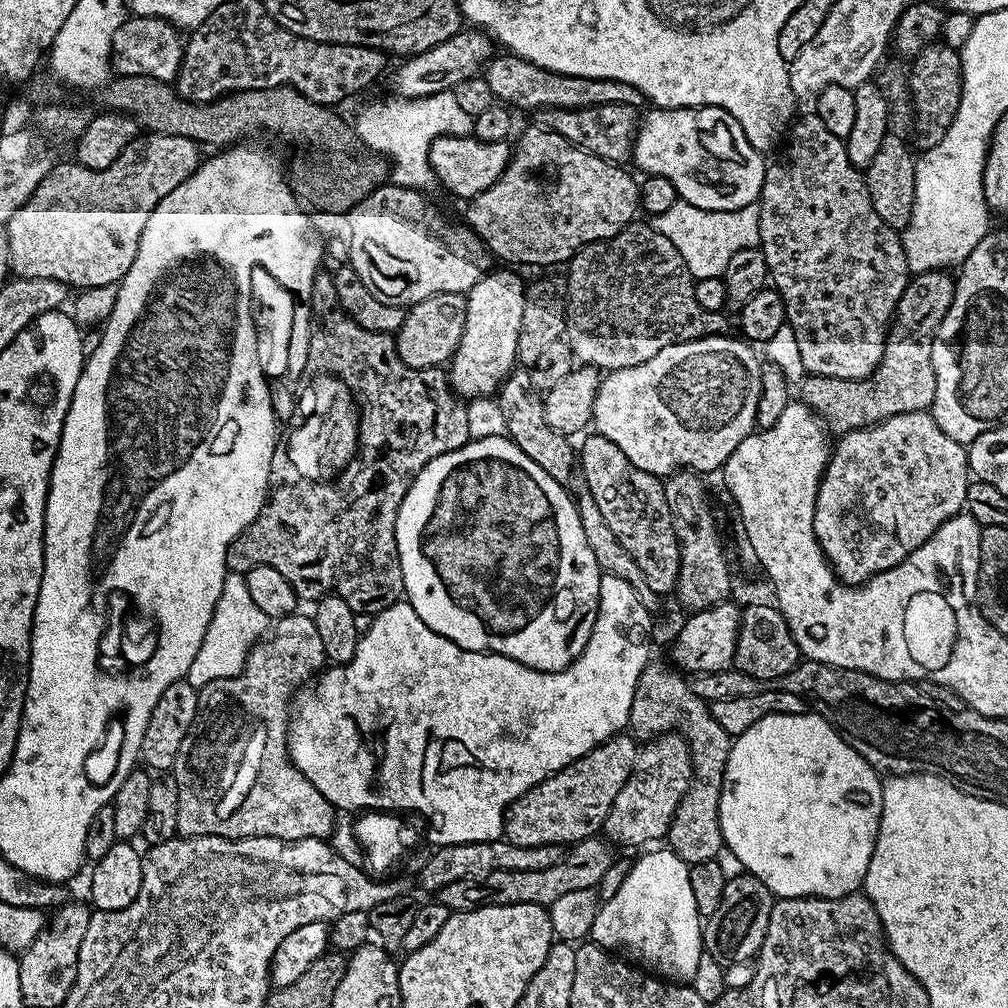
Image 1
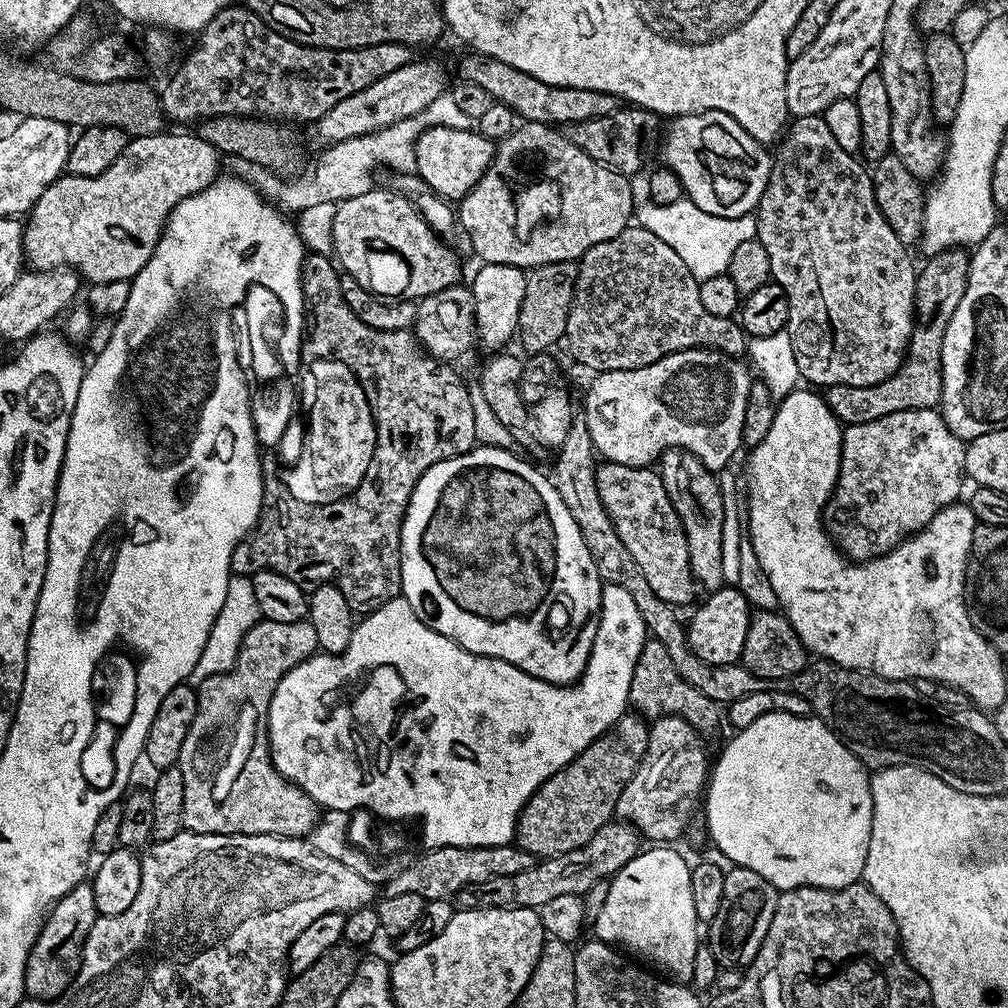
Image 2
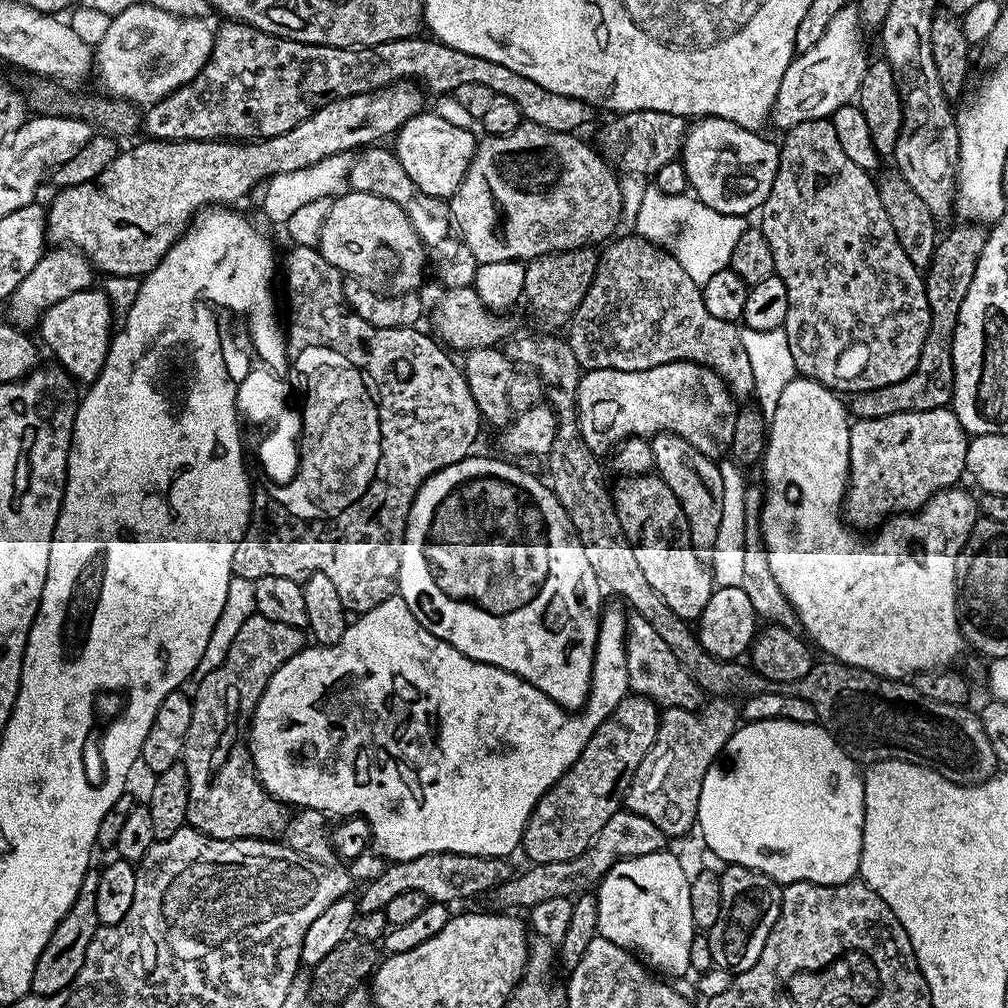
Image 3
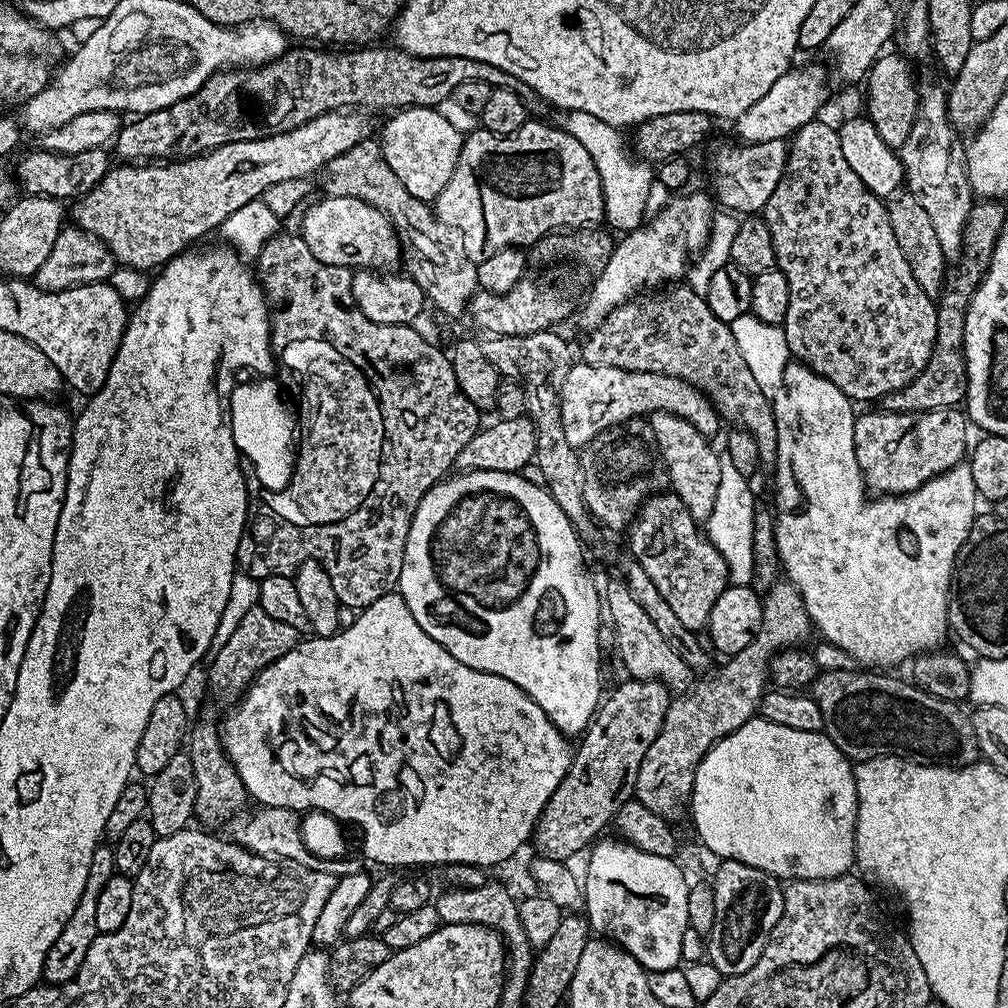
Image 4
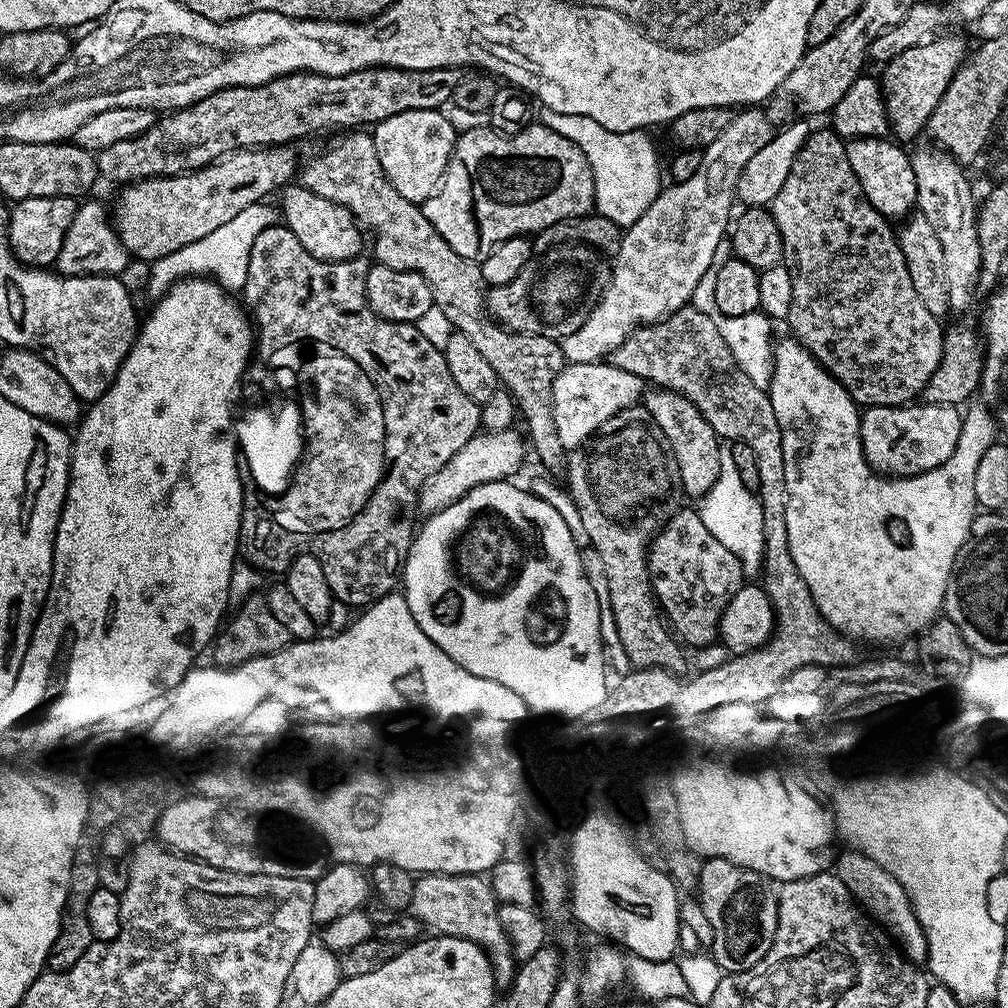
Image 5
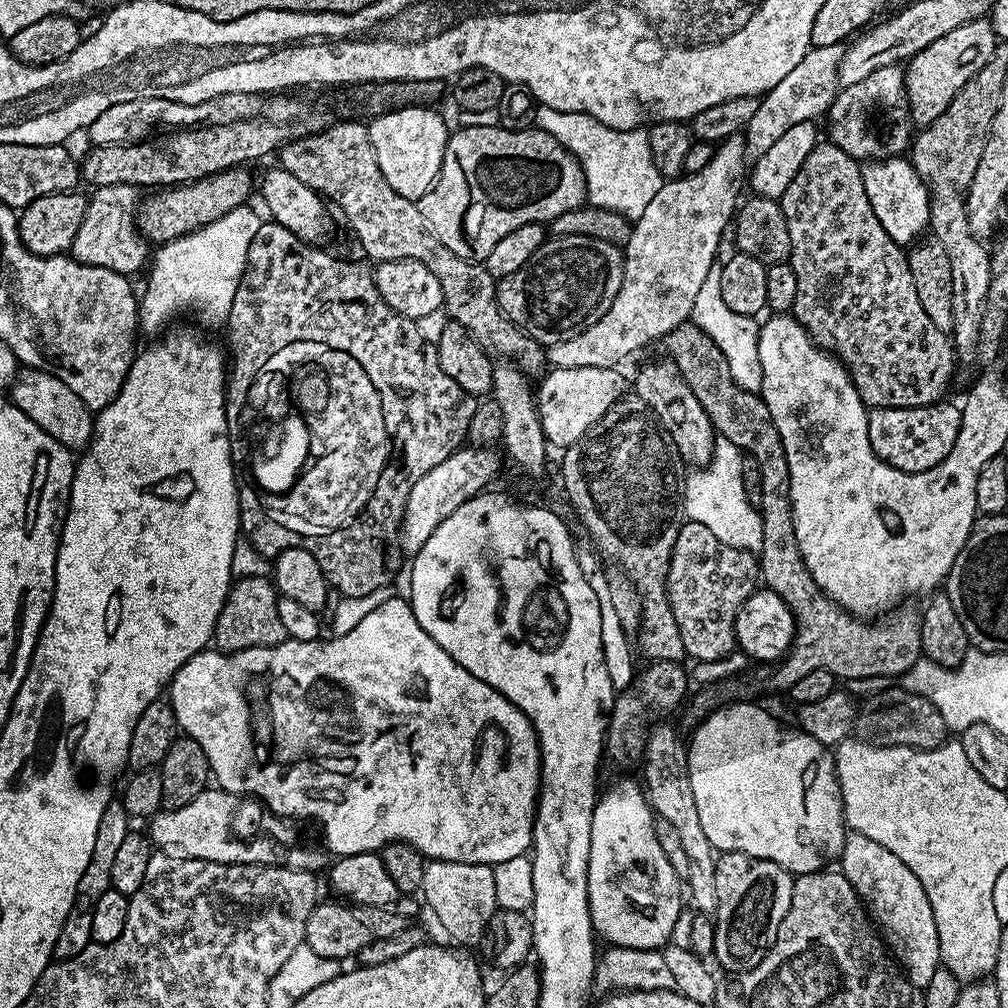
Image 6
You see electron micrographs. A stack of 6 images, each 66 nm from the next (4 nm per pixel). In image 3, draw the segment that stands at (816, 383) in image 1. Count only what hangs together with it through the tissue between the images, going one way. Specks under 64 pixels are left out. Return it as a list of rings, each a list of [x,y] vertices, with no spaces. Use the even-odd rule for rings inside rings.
[[[960,222],[957,228],[943,233],[932,255],[932,263],[926,269],[924,289],[930,302],[930,330],[918,358],[918,366],[902,382],[894,386],[882,386],[878,390],[857,392],[851,397],[850,412],[861,420],[889,416],[895,412],[925,412],[935,408],[949,407],[952,399],[952,339],[958,322],[958,310],[962,310],[962,298],[974,282],[974,270],[978,270],[978,258],[982,258],[982,246],[986,246],[988,233],[985,225],[979,222]]]

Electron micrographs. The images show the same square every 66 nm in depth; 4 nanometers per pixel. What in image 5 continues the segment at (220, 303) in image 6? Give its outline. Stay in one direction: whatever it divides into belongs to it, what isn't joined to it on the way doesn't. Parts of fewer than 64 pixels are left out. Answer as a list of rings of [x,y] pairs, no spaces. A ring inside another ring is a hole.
[[[261,202],[254,206],[246,206],[235,218],[230,218],[226,226],[218,226],[206,238],[198,238],[198,242],[190,242],[190,246],[182,246],[182,250],[174,250],[174,254],[166,254],[162,258],[151,261],[148,272],[148,292],[152,298],[159,298],[178,280],[190,276],[211,278],[225,290],[243,289],[246,274],[250,266],[250,250],[254,246],[254,238],[262,234],[262,230],[273,227],[278,220],[278,212]]]

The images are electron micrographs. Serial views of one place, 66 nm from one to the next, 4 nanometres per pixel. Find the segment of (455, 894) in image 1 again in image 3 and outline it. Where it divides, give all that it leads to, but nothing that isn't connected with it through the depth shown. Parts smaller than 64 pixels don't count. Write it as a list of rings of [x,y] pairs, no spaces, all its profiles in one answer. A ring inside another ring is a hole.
[[[621,810],[613,814],[610,822],[602,826],[602,830],[598,830],[591,846],[578,858],[566,862],[532,864],[521,876],[513,875],[507,880],[501,880],[500,885],[494,889],[494,897],[496,896],[497,902],[501,904],[499,907],[504,910],[530,910],[538,906],[538,902],[550,902],[550,898],[571,897],[573,894],[591,889],[616,865],[617,860],[633,860],[646,854],[663,852],[666,848],[664,843],[664,832],[658,830],[654,822],[642,818],[642,814]]]

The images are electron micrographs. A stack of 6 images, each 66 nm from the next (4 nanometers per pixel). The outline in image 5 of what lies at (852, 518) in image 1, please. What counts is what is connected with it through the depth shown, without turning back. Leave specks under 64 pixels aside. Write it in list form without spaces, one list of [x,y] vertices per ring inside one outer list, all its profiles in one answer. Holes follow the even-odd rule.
[[[912,402],[907,406],[864,408],[860,417],[860,441],[868,465],[891,476],[917,476],[934,470],[954,454],[960,437],[962,412],[951,404]]]

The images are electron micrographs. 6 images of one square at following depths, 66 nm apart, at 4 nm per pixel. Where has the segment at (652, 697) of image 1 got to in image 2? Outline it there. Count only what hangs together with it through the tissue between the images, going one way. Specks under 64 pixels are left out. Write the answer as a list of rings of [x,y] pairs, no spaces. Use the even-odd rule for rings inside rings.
[[[649,639],[642,646],[642,652],[638,654],[638,662],[634,665],[634,678],[630,678],[630,698],[628,699],[631,711],[644,718],[657,716],[682,716],[694,730],[701,734],[709,734],[722,724],[722,708],[719,703],[706,694],[694,690],[682,674],[678,674],[674,667],[674,661],[670,654],[666,654],[666,646],[662,642]]]

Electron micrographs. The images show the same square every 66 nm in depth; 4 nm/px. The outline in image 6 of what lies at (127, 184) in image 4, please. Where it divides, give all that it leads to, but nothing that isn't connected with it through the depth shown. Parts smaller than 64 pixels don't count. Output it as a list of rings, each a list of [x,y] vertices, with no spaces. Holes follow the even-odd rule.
[[[244,166],[225,168],[223,172],[214,174],[207,180],[195,180],[192,184],[177,184],[163,189],[157,195],[160,196],[157,200],[152,200],[149,204],[147,201],[139,209],[139,227],[153,245],[159,246],[222,218],[230,210],[245,207],[249,203],[248,195],[254,192],[254,180],[252,184],[248,170]]]

